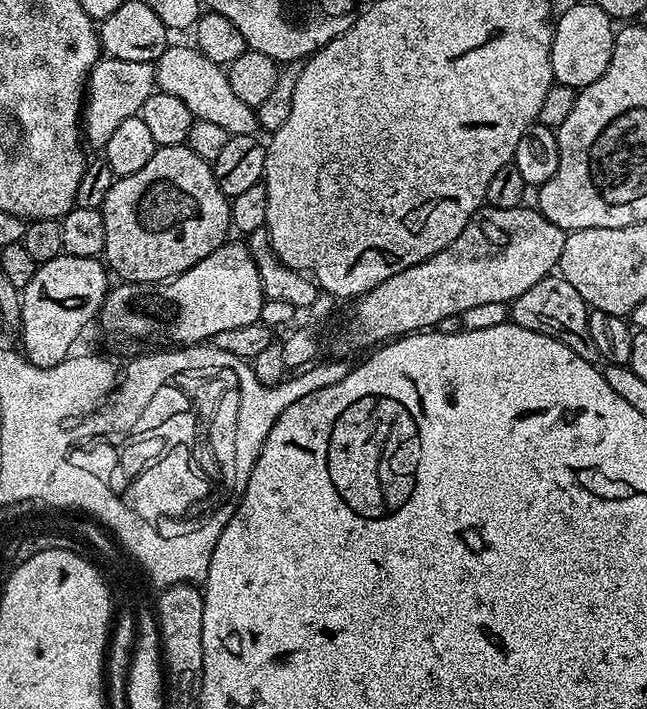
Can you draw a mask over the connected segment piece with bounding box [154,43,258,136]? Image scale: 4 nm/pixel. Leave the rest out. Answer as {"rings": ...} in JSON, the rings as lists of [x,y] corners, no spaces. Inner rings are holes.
{"rings":[[[173,43],[160,59],[155,61],[156,78],[154,84],[161,92],[169,92],[174,94],[174,98],[182,98],[182,102],[186,102],[186,106],[192,112],[193,117],[206,122],[215,122],[218,126],[222,126],[222,130],[226,130],[229,136],[251,136],[257,131],[256,109],[246,106],[246,102],[241,102],[234,90],[230,90],[230,78],[227,71],[221,65],[210,62],[210,58],[206,58],[200,53],[199,48],[184,44]]]}

